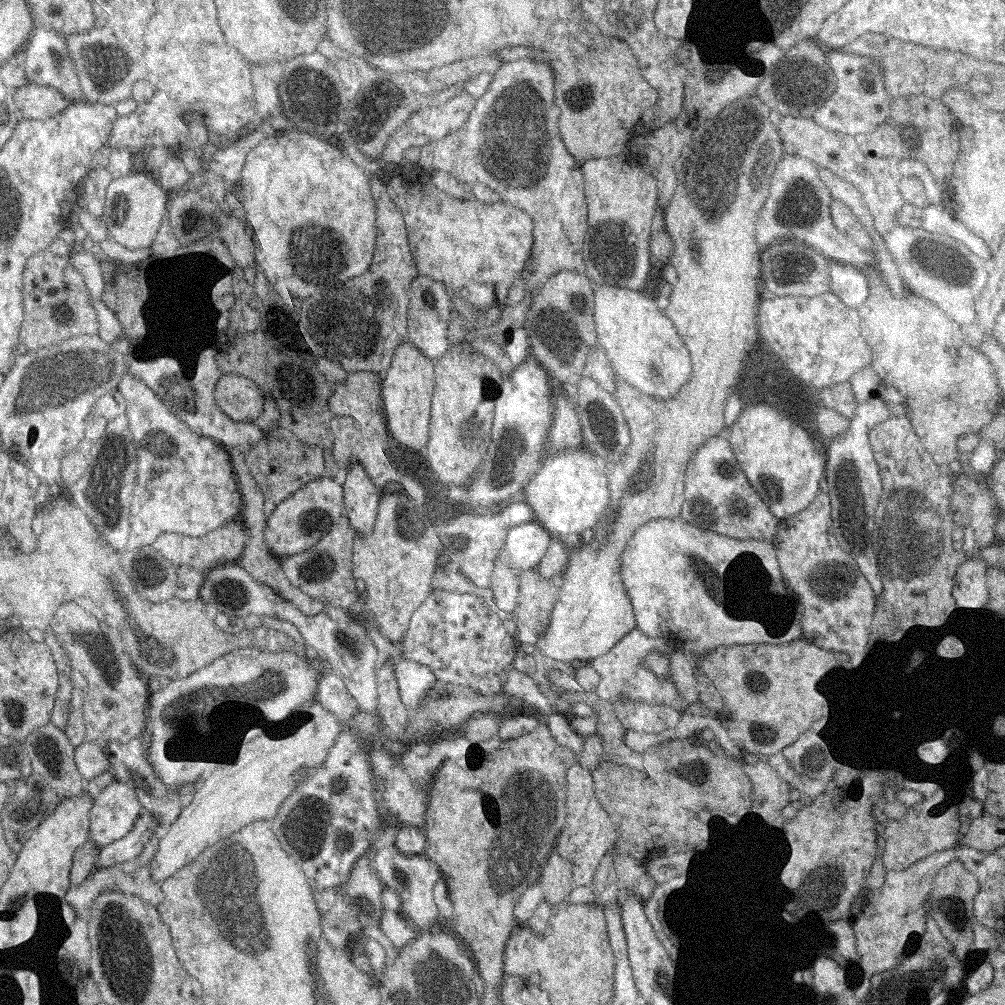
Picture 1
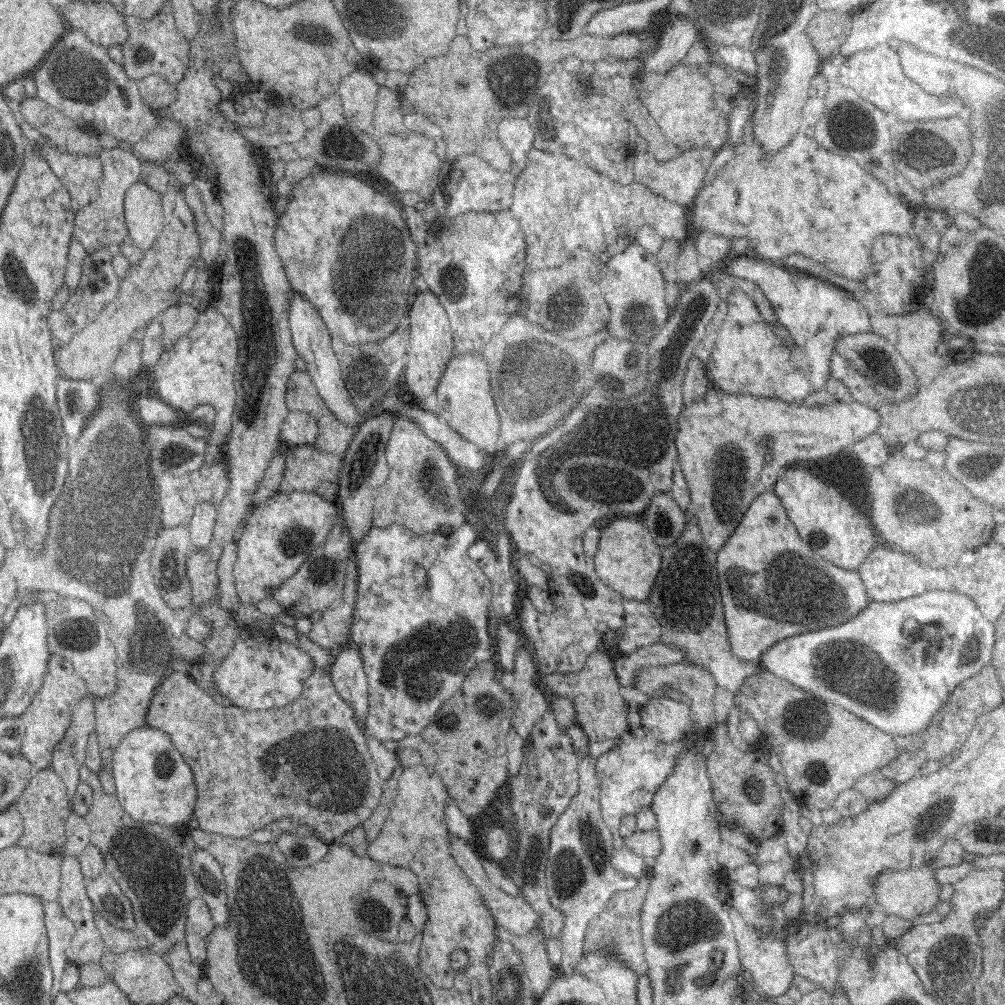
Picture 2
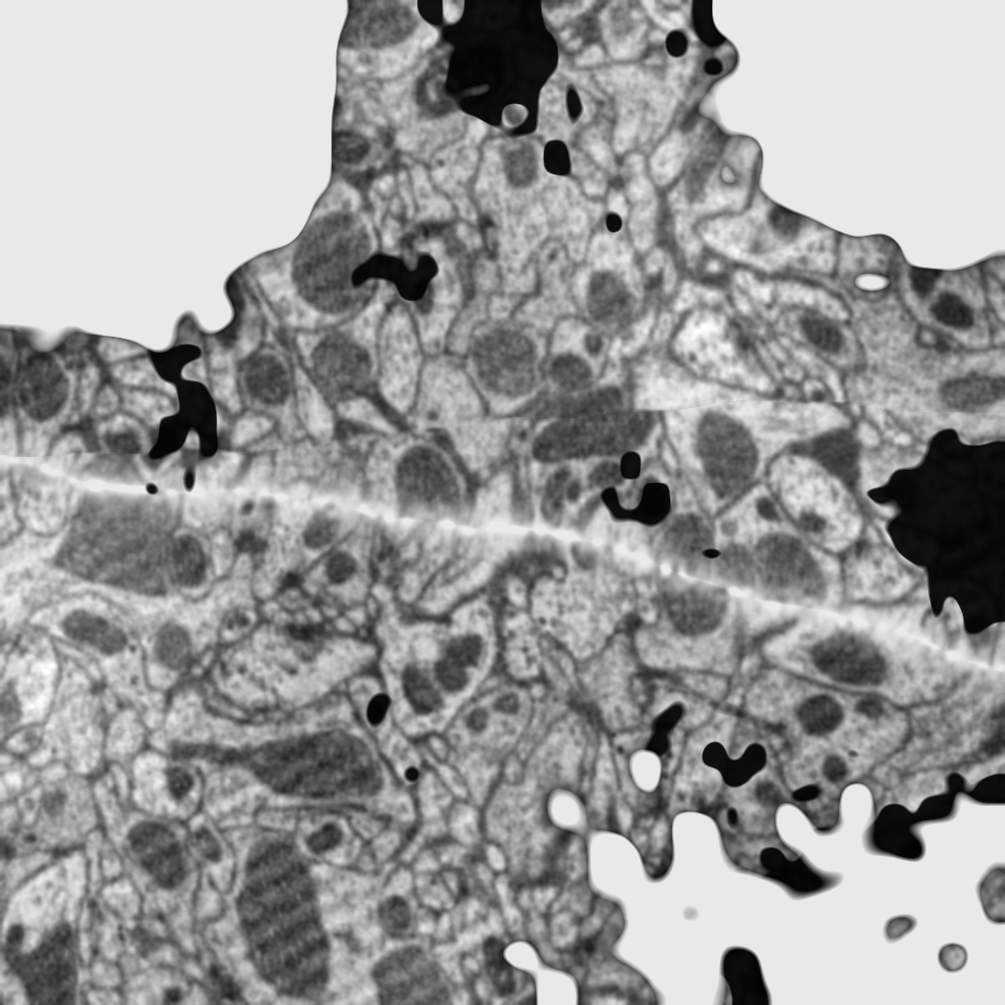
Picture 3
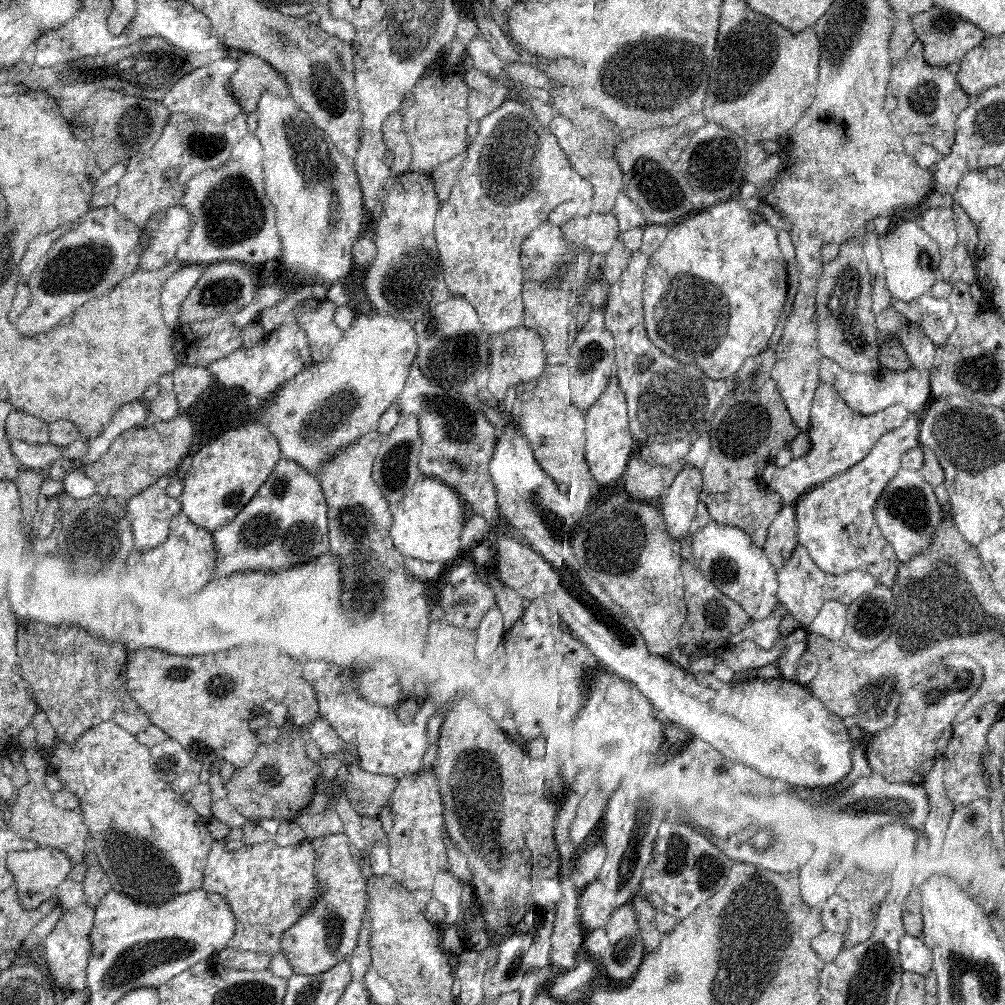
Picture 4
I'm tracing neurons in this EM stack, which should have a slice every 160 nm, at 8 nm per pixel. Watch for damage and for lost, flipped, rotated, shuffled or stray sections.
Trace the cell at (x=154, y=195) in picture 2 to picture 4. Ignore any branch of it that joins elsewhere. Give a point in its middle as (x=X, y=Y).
(x=910, y=258)

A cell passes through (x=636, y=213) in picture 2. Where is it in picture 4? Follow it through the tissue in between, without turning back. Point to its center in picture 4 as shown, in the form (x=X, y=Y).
(x=512, y=176)

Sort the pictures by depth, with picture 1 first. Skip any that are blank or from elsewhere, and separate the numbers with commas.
1, 4, 3, 2

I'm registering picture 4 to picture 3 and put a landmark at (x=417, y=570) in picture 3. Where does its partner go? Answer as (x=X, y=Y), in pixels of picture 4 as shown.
(x=630, y=616)

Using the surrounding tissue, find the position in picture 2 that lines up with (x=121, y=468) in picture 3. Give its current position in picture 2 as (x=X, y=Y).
(x=119, y=467)

